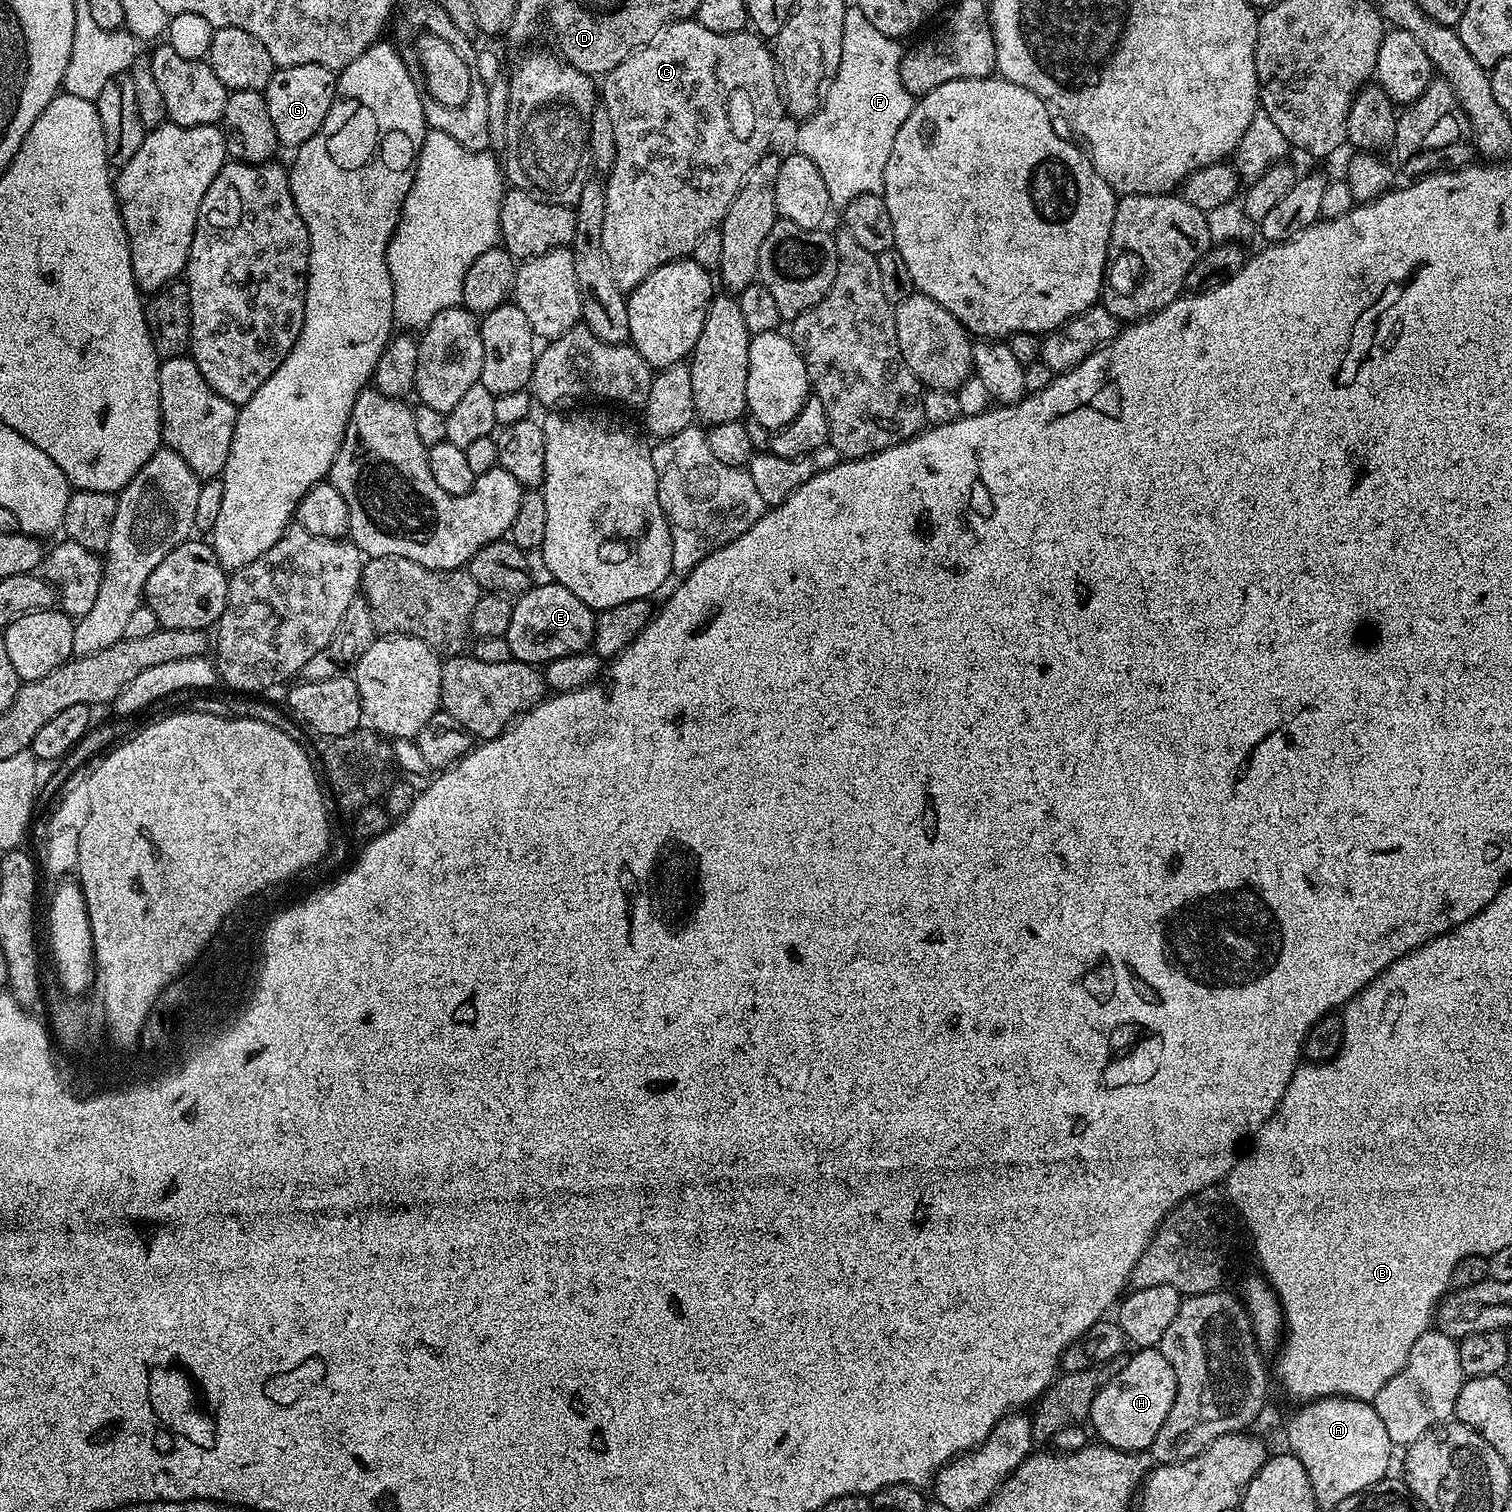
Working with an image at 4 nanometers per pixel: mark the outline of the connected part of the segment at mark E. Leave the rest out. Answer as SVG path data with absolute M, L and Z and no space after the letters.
M555 582L547 583L537 583L529 587L528 591L513 603L506 637L513 660L543 666L554 658L587 652L593 647L597 613L590 606L586 606L586 602L578 598L578 594L570 594L566 586Z

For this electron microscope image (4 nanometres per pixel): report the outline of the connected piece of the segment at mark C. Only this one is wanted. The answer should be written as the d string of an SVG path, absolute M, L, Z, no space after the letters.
M694 18L687 20L676 20L674 23L663 28L660 33L654 37L648 44L644 44L641 48L635 48L630 55L622 58L622 62L618 62L618 66L614 66L614 70L610 70L603 77L602 83L602 107L610 114L610 122L614 122L614 138L616 139L616 161L612 164L611 172L607 173L606 183L604 184L604 193L606 194L606 218L602 218L602 250L606 250L606 262L610 262L610 274L614 274L614 282L618 282L618 286L625 294L631 293L632 289L638 287L654 270L658 270L658 266L666 266L675 260L683 260L691 257L695 250L695 244L699 242L707 231L711 228L719 228L724 216L730 210L730 206L734 202L734 198L738 194L738 190L744 185L744 178L750 174L752 167L760 161L769 151L768 143L772 140L772 135L776 132L776 127L780 124L780 119L785 119L786 113L784 111L784 98L782 95L782 85L778 79L778 65L773 49L768 48L763 39L757 36L755 31L745 30L742 32L735 32L727 36L726 34L714 34L714 30L706 30L706 26L702 26Z

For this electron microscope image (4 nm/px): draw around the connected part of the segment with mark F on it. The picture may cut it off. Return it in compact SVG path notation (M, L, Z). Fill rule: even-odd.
M848 6L844 10L842 22L842 58L836 67L836 75L832 77L829 88L823 89L820 107L813 116L807 117L804 124L796 132L795 151L801 152L814 166L818 166L818 174L822 174L822 182L826 182L828 203L833 209L843 210L858 194L871 192L883 193L886 162L890 158L890 150L894 146L894 138L898 138L898 130L902 130L902 122L912 113L914 98L902 84L900 58L901 41L882 34L863 14L861 8Z

